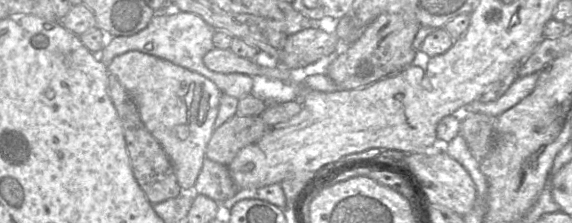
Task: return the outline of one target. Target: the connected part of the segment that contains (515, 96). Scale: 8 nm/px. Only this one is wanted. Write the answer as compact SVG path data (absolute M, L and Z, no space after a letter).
M539 73L529 74L523 77L518 77L506 92L497 100L482 103L474 100L468 104L461 113L474 114L481 113L490 117L497 117L518 104L521 100L527 97L535 88Z

